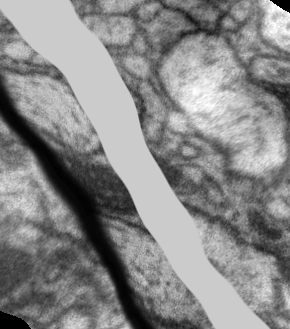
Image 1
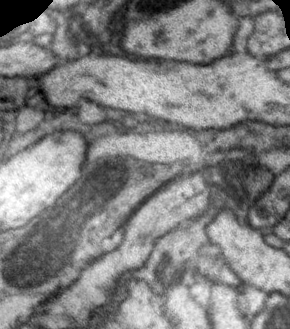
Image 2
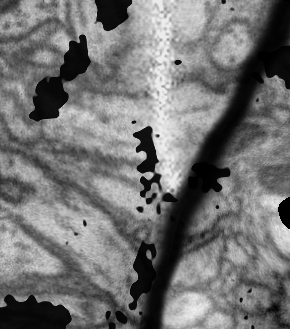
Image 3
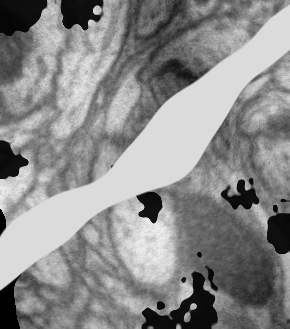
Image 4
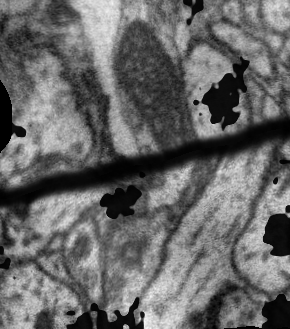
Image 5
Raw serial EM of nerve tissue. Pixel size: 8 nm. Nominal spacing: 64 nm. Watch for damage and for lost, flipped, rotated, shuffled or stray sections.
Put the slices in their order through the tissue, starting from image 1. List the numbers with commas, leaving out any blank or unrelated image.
1, 3, 2, 5, 4

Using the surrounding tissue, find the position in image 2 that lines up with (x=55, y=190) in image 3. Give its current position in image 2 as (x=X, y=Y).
(x=199, y=111)

